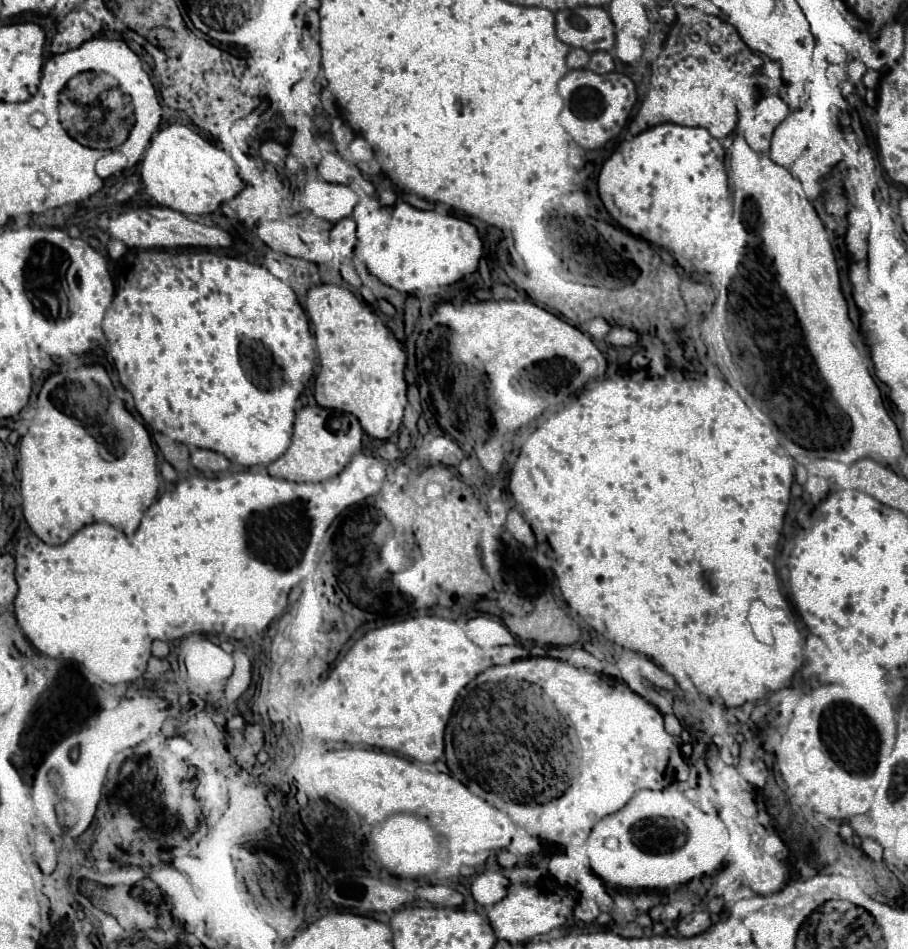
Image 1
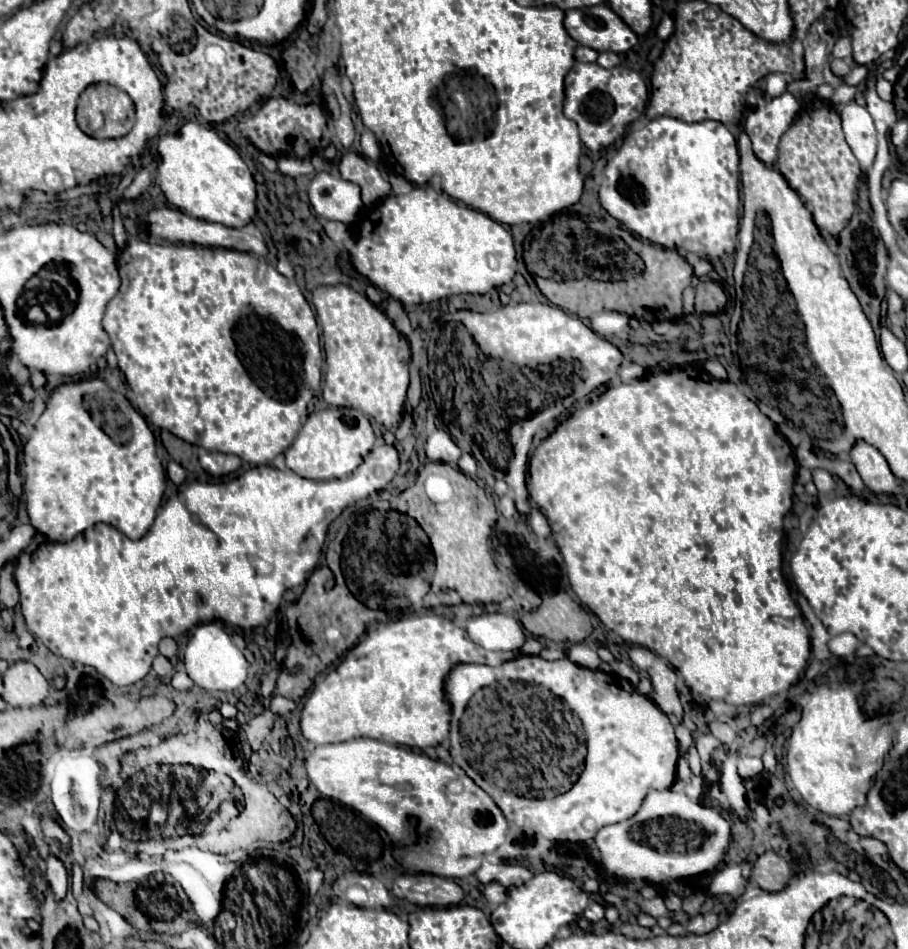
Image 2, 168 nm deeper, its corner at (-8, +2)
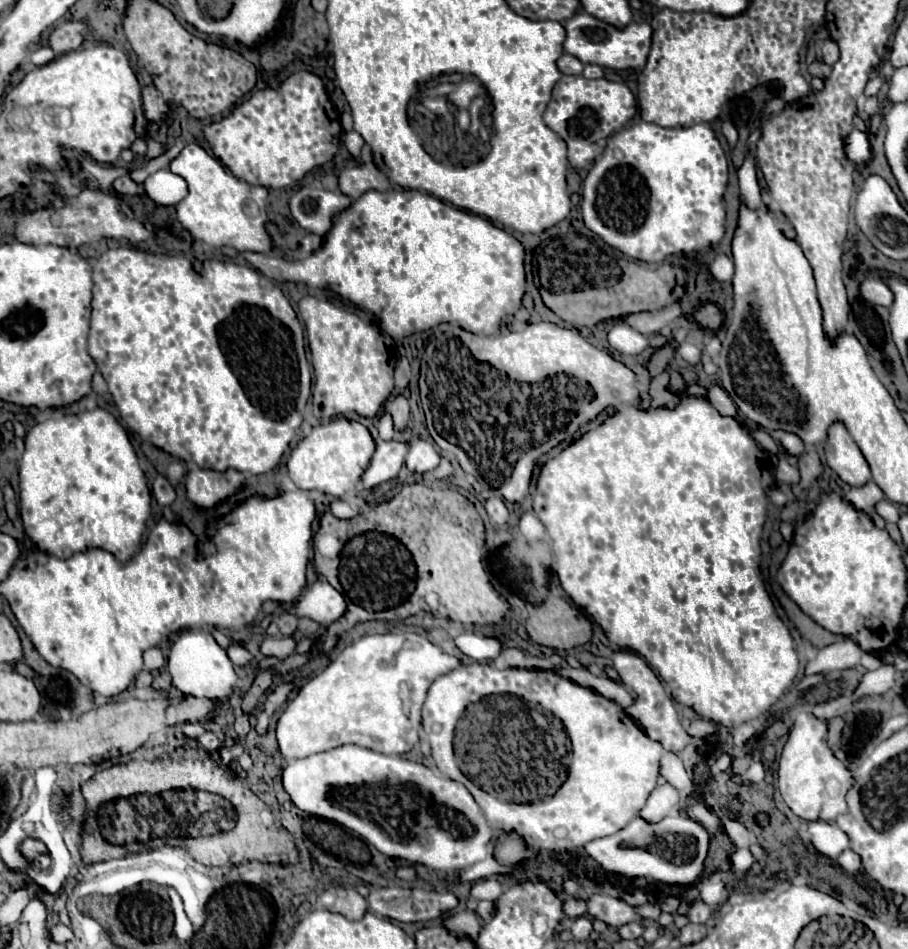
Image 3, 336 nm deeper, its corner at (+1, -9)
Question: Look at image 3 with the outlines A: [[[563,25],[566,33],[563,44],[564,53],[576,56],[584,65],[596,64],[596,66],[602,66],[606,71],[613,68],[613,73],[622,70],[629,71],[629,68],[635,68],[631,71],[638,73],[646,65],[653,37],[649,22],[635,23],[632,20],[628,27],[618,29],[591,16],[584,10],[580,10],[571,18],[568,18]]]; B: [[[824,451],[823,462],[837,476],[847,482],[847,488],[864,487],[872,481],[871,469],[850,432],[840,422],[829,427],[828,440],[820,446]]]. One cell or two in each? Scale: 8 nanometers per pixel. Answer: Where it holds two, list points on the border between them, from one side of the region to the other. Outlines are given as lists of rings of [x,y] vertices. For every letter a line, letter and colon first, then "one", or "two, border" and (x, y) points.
A: one
B: one

